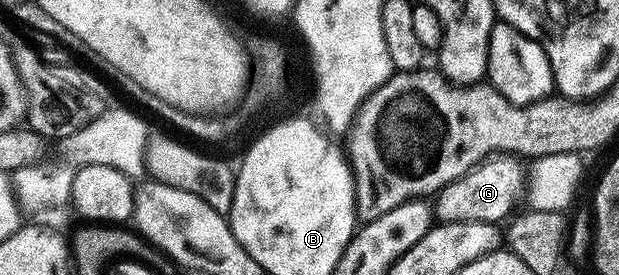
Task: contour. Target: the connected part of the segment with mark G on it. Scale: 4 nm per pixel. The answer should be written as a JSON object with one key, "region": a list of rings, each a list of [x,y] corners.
{"region":[[[493,155],[488,160],[481,161],[475,169],[471,169],[469,173],[464,174],[456,181],[451,181],[449,185],[440,190],[434,201],[435,216],[441,222],[503,222],[517,208],[517,206],[515,207],[516,200],[519,197],[521,200],[522,194],[525,192],[526,165],[524,169],[523,164],[525,162],[516,155]]]}

